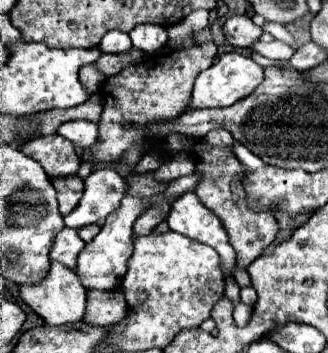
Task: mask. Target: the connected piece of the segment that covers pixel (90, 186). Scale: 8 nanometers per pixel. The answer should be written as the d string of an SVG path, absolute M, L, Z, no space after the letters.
M100 166L84 179L84 193L77 208L65 216L65 226L79 229L103 222L120 206L128 186L115 168Z

